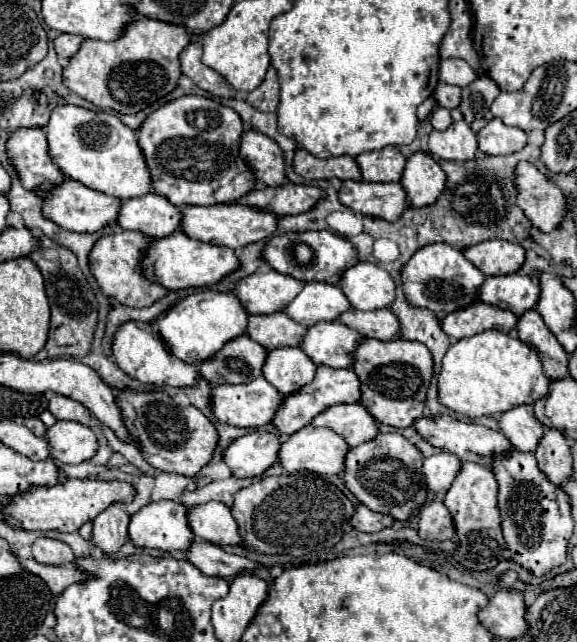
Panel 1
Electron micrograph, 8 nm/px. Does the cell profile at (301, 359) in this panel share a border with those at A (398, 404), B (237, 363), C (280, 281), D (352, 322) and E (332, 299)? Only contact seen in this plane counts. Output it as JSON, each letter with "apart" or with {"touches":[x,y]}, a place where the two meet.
{"A":"apart","B":{"touches":[264,363]},"C":"apart","D":"apart","E":"apart"}

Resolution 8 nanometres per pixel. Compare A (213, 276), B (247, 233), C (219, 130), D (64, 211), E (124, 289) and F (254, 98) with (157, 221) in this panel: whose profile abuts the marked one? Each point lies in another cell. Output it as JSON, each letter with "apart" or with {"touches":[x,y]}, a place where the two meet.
{"A":{"touches":[166,235]},"B":{"touches":[181,219]},"C":{"touches":[168,199]},"D":{"touches":[118,212]},"E":{"touches":[137,231]},"F":"apart"}

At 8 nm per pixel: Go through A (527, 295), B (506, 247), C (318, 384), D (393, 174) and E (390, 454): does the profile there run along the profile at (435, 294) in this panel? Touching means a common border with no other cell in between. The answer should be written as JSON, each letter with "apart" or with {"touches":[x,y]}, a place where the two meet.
{"A":{"touches":[481,288]},"B":{"touches":[473,264]},"C":"apart","D":"apart","E":"apart"}

